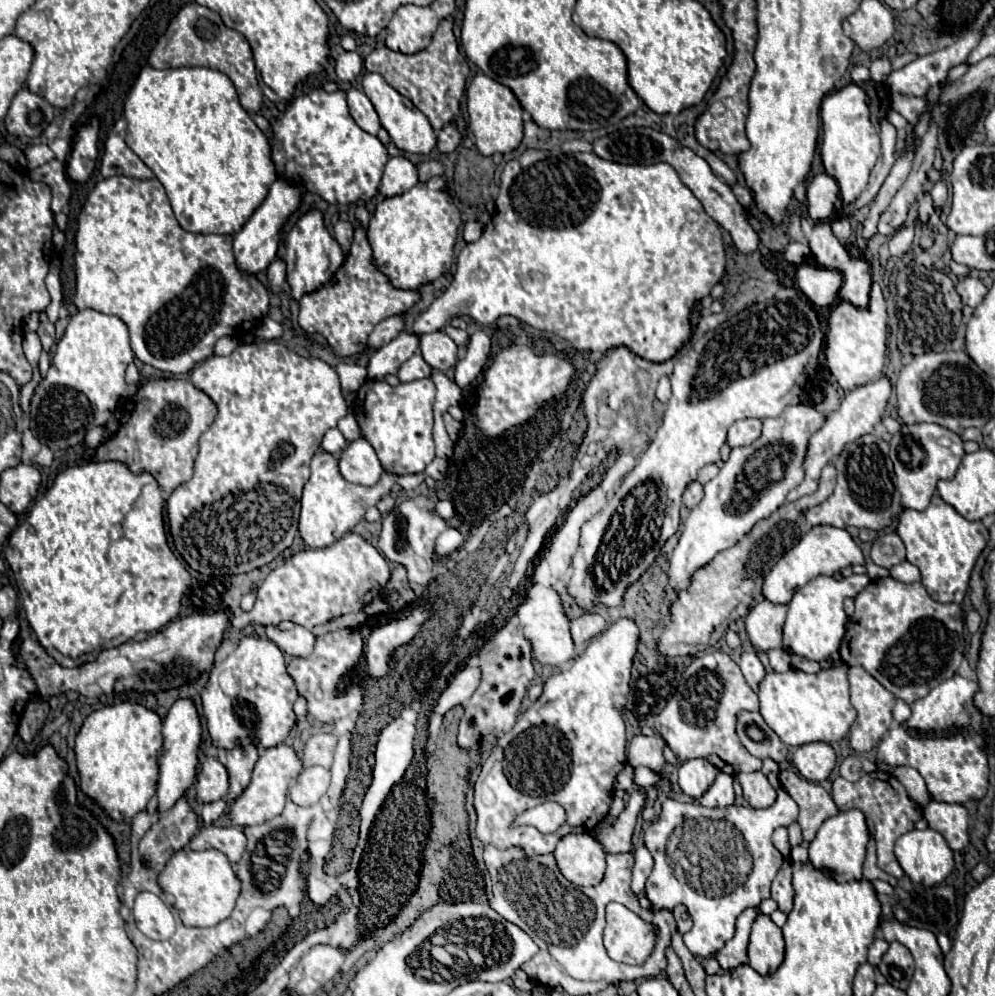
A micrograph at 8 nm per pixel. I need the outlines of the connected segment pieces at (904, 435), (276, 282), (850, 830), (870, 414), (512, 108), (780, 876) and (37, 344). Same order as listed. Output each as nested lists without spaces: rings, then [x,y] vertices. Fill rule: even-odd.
[[[903,423],[901,431],[891,437],[889,449],[889,457],[897,473],[897,489],[903,497],[903,507],[911,507],[917,511],[923,511],[923,507],[927,507],[939,479],[955,477],[955,471],[965,455],[961,437],[935,423]]]
[[[275,257],[273,263],[267,269],[267,277],[269,277],[269,285],[271,291],[279,291],[283,281],[285,281],[285,261],[281,257]]]
[[[859,809],[839,813],[835,817],[827,819],[821,825],[821,829],[817,831],[817,837],[809,843],[809,861],[813,863],[815,869],[831,873],[831,877],[839,883],[863,879],[861,869],[863,869],[863,861],[865,861],[867,841],[869,841],[869,833],[867,833],[863,813]]]
[[[881,377],[877,381],[871,381],[871,383],[865,383],[861,387],[855,387],[853,391],[845,393],[845,397],[841,399],[841,405],[835,413],[831,413],[825,421],[825,425],[811,437],[811,443],[809,443],[809,449],[807,449],[807,459],[805,459],[805,479],[799,487],[795,487],[793,491],[789,491],[787,495],[787,501],[797,501],[799,497],[805,497],[805,495],[811,495],[815,493],[817,485],[819,485],[819,475],[821,475],[821,469],[833,461],[839,451],[843,451],[843,447],[867,433],[873,433],[877,423],[881,421],[883,417],[883,411],[887,407],[887,401],[891,397],[891,381],[889,377]]]
[[[477,73],[467,87],[467,113],[469,113],[469,129],[477,137],[477,149],[483,155],[493,153],[509,153],[523,139],[523,107],[515,99],[513,91],[491,77]]]
[[[785,861],[771,885],[771,899],[779,905],[783,913],[793,909],[793,885],[791,885],[791,863]]]
[[[25,333],[23,351],[25,351],[25,357],[31,363],[31,367],[37,367],[39,353],[41,353],[41,341],[39,341],[39,335],[37,333]]]

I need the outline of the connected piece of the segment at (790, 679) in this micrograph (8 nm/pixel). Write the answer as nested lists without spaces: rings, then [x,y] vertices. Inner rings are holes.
[[[839,665],[815,675],[791,669],[787,673],[767,673],[759,683],[759,713],[783,743],[797,747],[813,741],[839,741],[855,721],[855,709],[849,701],[847,665]],[[796,732],[796,733],[793,733]]]

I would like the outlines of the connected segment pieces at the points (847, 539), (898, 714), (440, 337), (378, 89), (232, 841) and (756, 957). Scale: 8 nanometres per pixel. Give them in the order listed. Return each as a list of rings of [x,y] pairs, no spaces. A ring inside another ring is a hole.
[[[817,525],[793,549],[789,549],[779,559],[779,563],[771,569],[771,573],[765,577],[765,583],[763,583],[763,595],[765,595],[765,599],[771,599],[773,603],[789,603],[793,593],[799,591],[803,585],[807,585],[813,577],[833,575],[851,565],[865,566],[871,580],[890,575],[887,569],[865,562],[861,547],[853,541],[853,537],[849,535],[847,529],[839,529],[839,527],[831,527],[831,525]]]
[[[897,699],[897,705],[895,705],[895,709],[893,709],[893,717],[895,717],[899,723],[905,723],[905,721],[909,719],[909,715],[911,715],[909,705],[907,705],[903,699]]]
[[[435,331],[421,337],[421,355],[433,369],[447,373],[457,363],[457,345],[443,331]]]
[[[365,73],[363,75],[363,91],[365,95],[371,99],[371,103],[377,109],[377,115],[381,119],[381,125],[387,129],[387,133],[391,135],[393,143],[407,153],[419,153],[419,155],[427,155],[433,151],[435,143],[437,143],[437,135],[429,123],[429,119],[401,93],[397,93],[379,73]]]
[[[205,827],[201,829],[193,839],[191,839],[191,849],[193,851],[203,851],[203,849],[217,849],[229,857],[231,863],[237,863],[245,851],[247,839],[243,829],[239,827]]]
[[[759,913],[751,927],[749,937],[749,965],[761,975],[773,973],[785,957],[785,941],[781,929],[771,921],[769,915]]]

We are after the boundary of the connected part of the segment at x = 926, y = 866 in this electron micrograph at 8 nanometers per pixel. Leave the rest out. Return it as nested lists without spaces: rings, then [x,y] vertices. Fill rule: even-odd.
[[[913,829],[895,843],[895,857],[911,883],[939,885],[953,869],[953,851],[933,829]]]

